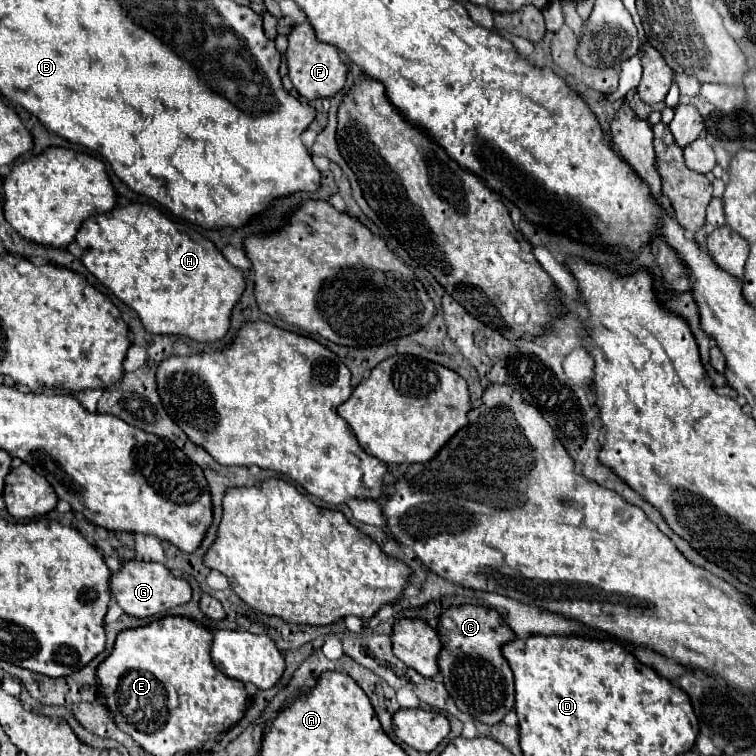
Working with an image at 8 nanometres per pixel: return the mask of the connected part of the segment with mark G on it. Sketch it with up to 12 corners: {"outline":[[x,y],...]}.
{"outline":[[126,562],[112,574],[118,606],[148,618],[190,602],[192,586],[164,564]]}

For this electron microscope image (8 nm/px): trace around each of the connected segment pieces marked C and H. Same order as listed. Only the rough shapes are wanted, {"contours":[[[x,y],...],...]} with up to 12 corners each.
{"contours":[[[498,610],[440,616],[440,674],[456,706],[500,724],[514,708]],[[148,204],[90,216],[86,270],[146,332],[226,336],[244,274]]]}

